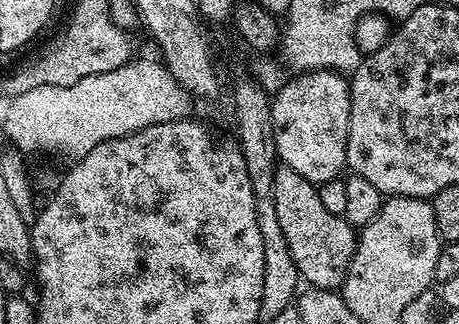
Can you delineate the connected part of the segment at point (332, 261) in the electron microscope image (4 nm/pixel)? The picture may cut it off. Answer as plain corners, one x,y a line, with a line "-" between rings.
280,165
274,170
272,197
276,205
276,221
284,233
284,241
296,261
296,269
310,287
341,288
346,270
354,256
355,228
341,215
328,213
318,196
318,187
308,182
296,169

